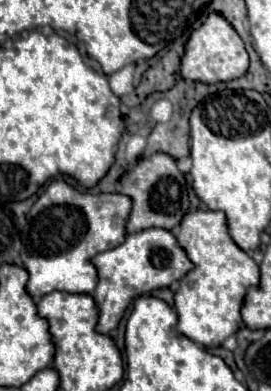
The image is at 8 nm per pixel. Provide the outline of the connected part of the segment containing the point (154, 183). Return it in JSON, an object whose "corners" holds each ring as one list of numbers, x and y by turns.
{"corners":[[155,153,141,159,135,169,121,179,121,195,127,195,133,203,127,217,127,233,137,233,151,227,163,227,171,231,179,225,183,213,189,207,189,199,185,199,185,179,175,161,165,153]]}

